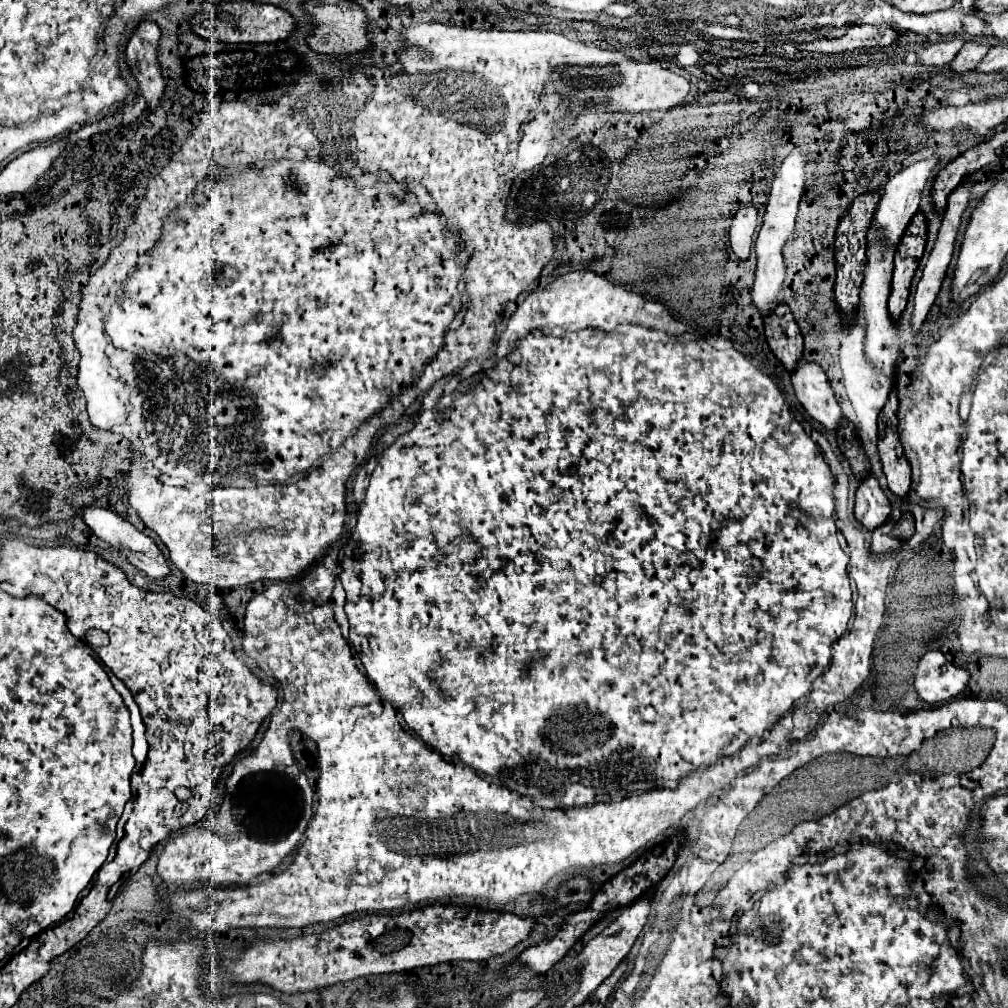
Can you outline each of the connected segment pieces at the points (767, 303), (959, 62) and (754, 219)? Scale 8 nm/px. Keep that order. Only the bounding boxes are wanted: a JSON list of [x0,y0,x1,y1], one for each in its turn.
[[753,154,805,314],[949,40,989,74],[727,204,758,260]]

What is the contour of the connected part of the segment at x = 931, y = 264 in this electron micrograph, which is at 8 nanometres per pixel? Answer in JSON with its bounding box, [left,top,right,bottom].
[913,212,961,332]

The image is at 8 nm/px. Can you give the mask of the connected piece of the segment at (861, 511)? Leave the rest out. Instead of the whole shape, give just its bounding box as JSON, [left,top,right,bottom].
[855,478,891,530]

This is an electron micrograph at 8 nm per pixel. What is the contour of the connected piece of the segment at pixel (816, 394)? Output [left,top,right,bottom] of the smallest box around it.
[791,360,843,430]

